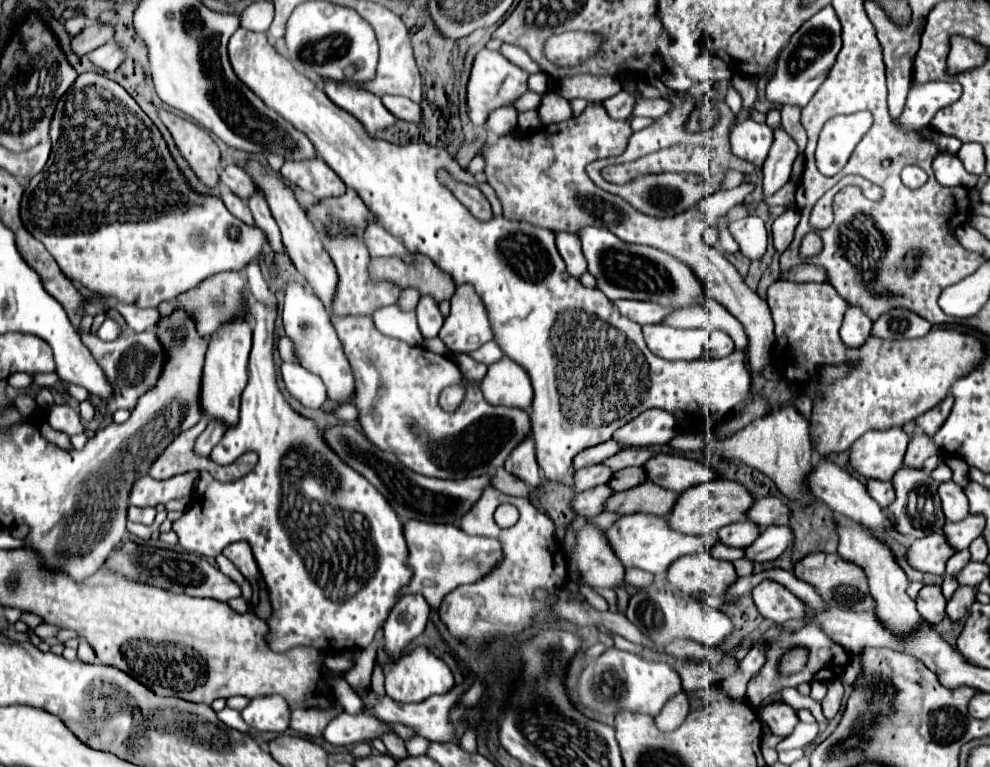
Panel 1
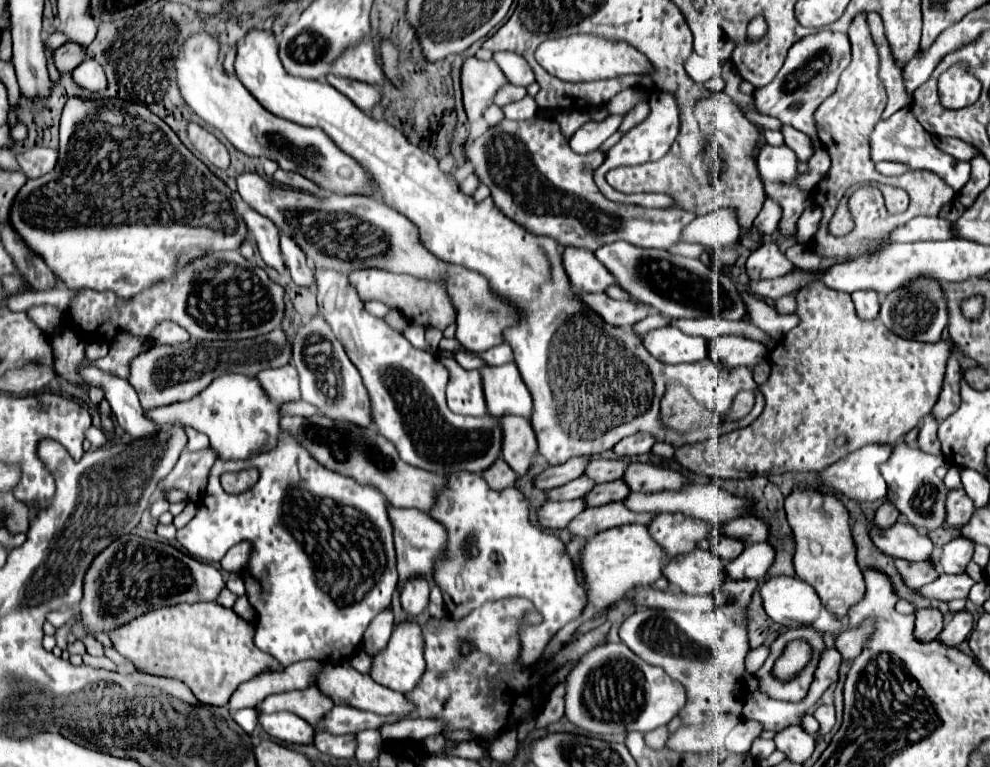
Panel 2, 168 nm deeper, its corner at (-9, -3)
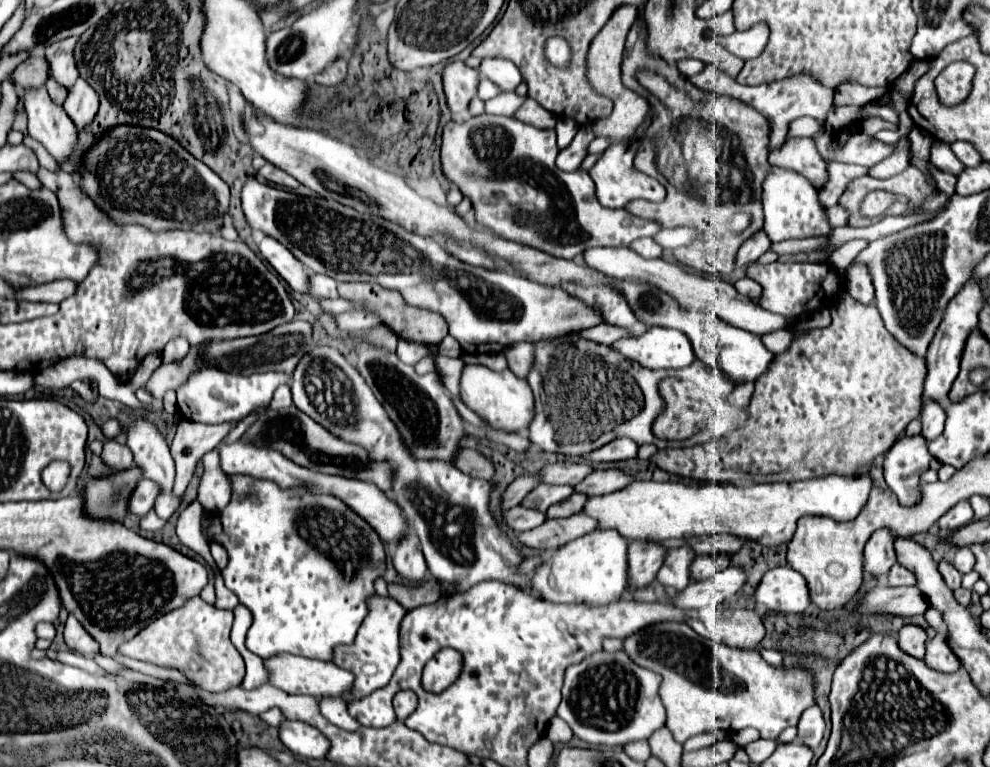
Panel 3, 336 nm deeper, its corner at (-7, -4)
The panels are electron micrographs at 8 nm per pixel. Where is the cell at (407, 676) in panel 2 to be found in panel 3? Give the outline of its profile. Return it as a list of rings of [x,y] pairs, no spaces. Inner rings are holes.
[[[373,594],[367,600],[367,610],[369,610],[367,618],[363,620],[363,626],[359,628],[355,642],[351,642],[347,646],[335,646],[335,654],[333,654],[333,662],[339,668],[351,670],[351,674],[355,674],[355,694],[351,694],[351,698],[345,698],[347,704],[387,686],[387,682],[391,680],[391,676],[401,660],[401,656],[399,656],[399,624],[407,610],[393,598],[379,596],[379,594]]]

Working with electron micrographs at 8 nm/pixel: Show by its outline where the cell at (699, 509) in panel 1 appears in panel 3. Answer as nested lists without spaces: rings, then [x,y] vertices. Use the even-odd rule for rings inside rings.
[[[631,542],[627,550],[629,588],[643,588],[655,580],[659,566],[663,564],[665,548],[655,542]]]

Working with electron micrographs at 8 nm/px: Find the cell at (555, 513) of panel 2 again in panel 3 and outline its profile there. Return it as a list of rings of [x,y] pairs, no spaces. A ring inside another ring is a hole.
[[[515,506],[511,510],[503,512],[503,522],[513,528],[515,532],[525,532],[531,528],[537,528],[541,522],[545,522],[545,514],[537,512],[537,510],[529,510],[523,506]]]

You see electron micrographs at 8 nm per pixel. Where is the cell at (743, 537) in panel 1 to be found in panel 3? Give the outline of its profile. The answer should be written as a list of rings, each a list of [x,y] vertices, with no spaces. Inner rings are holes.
[[[715,554],[715,556],[697,556],[691,562],[691,582],[699,582],[699,580],[707,580],[713,574],[717,574],[719,570],[725,570],[729,566],[729,556],[725,554]]]

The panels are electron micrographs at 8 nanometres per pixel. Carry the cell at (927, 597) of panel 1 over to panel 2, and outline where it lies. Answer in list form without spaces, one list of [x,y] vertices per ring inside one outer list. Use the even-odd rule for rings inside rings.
[[[935,607],[919,609],[915,613],[915,637],[919,641],[933,641],[939,637],[943,627],[943,613]]]

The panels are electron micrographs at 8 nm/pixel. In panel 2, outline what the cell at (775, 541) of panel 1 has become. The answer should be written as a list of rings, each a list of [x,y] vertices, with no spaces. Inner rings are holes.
[[[765,541],[747,545],[737,559],[727,563],[725,571],[731,579],[761,579],[765,577],[769,565],[773,565],[773,547]]]

